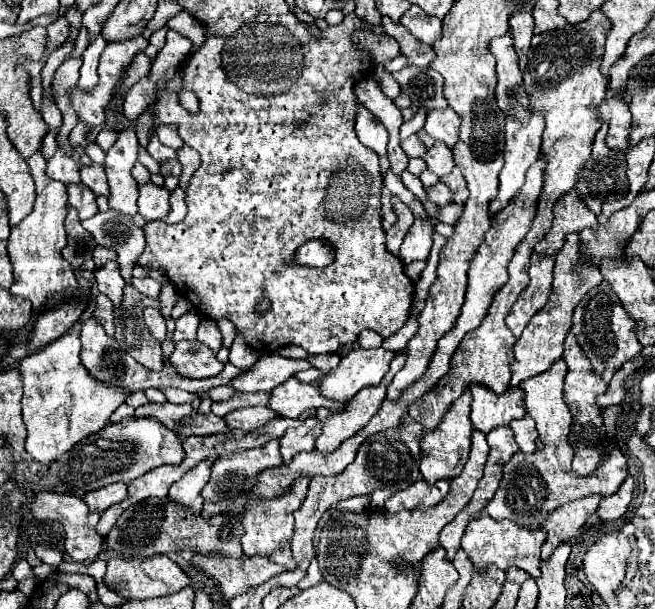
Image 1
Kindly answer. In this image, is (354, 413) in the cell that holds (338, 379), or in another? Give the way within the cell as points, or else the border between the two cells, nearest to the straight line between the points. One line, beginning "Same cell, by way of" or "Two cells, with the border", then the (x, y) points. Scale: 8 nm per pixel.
Two cells, with the border (348, 400), (355, 397), (356, 393), (359, 393), (363, 388), (379, 385), (380, 381), (383, 381), (383, 378), (386, 376), (391, 362)

